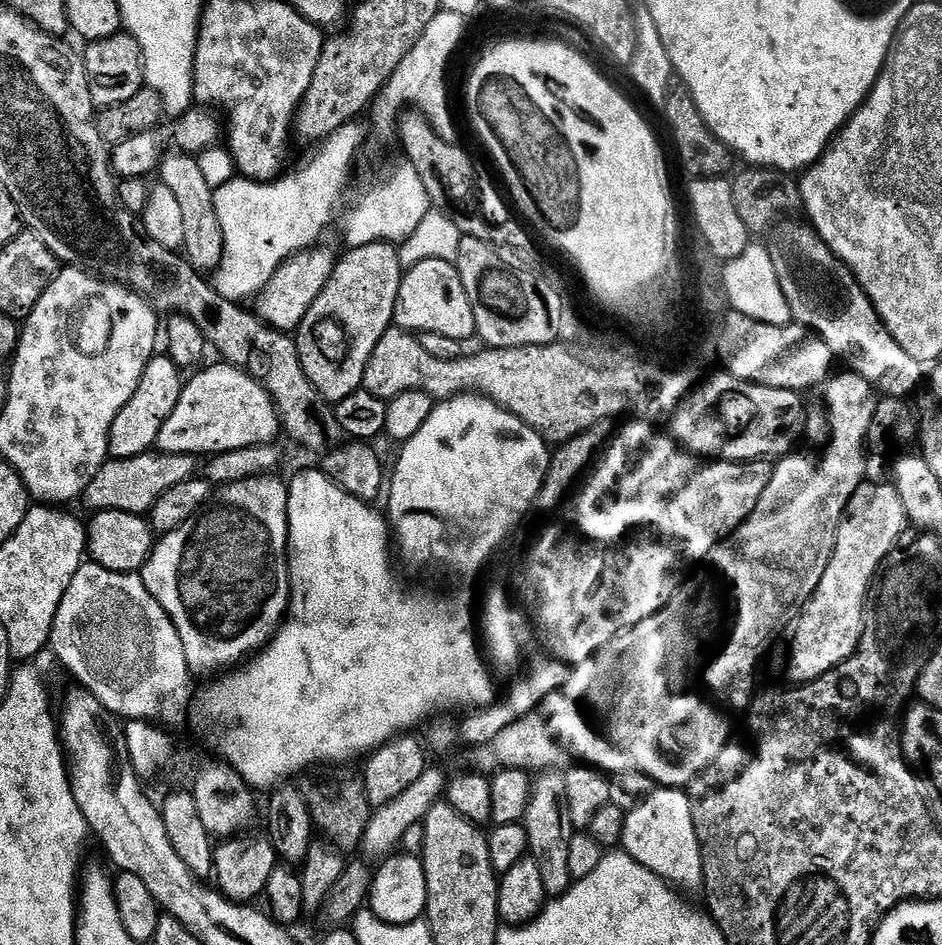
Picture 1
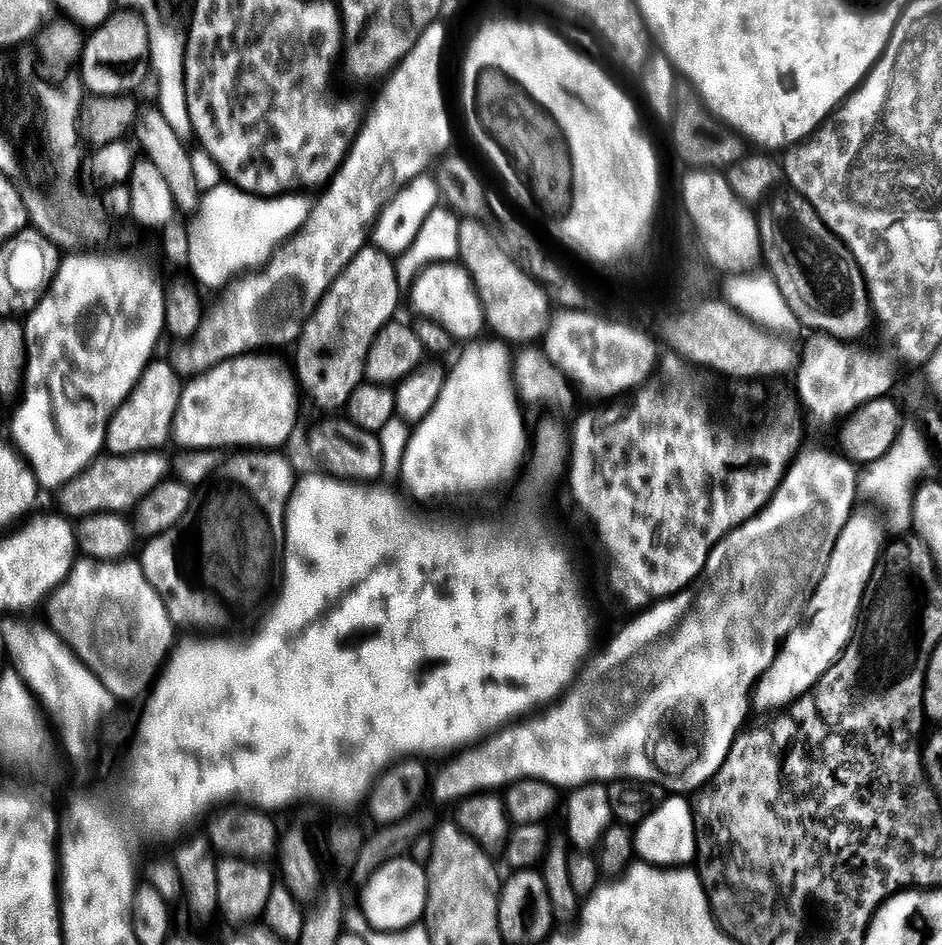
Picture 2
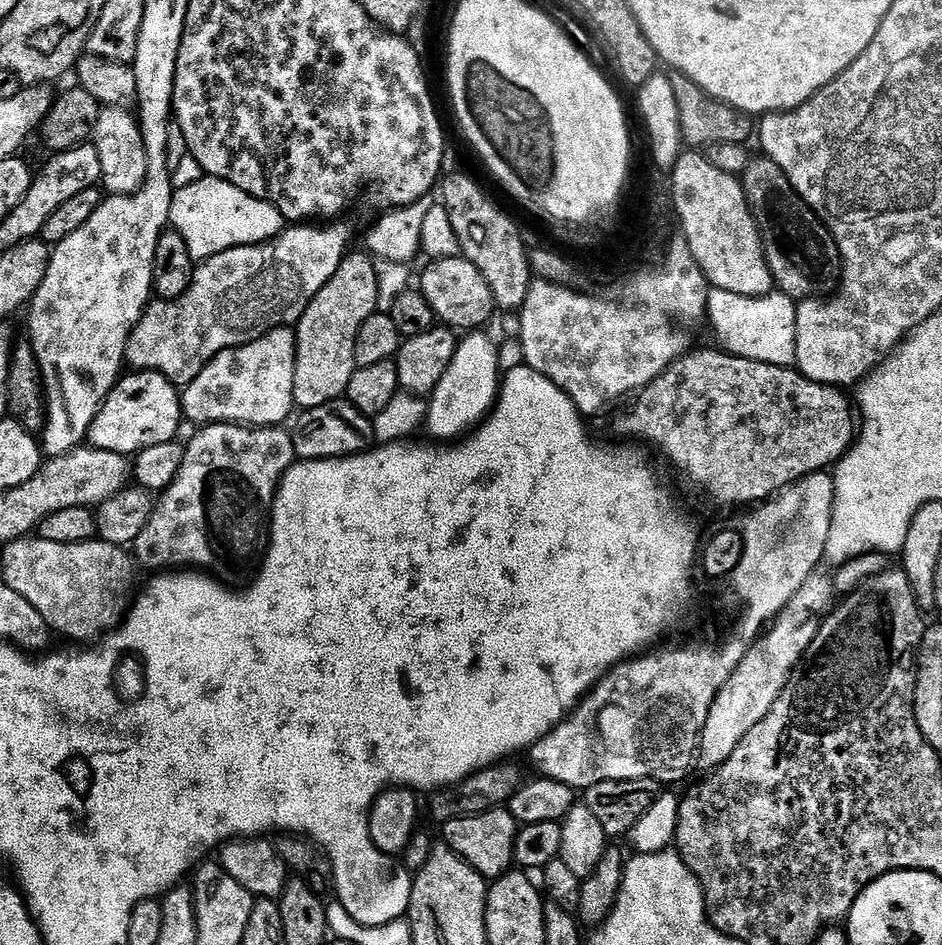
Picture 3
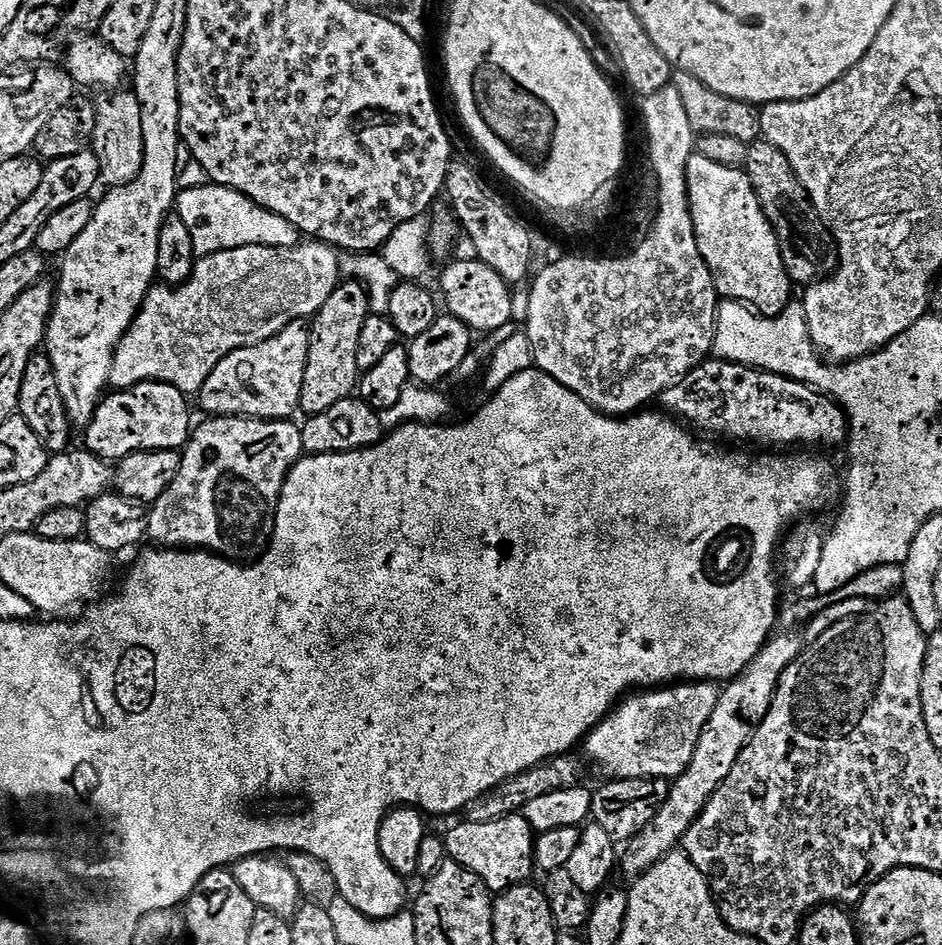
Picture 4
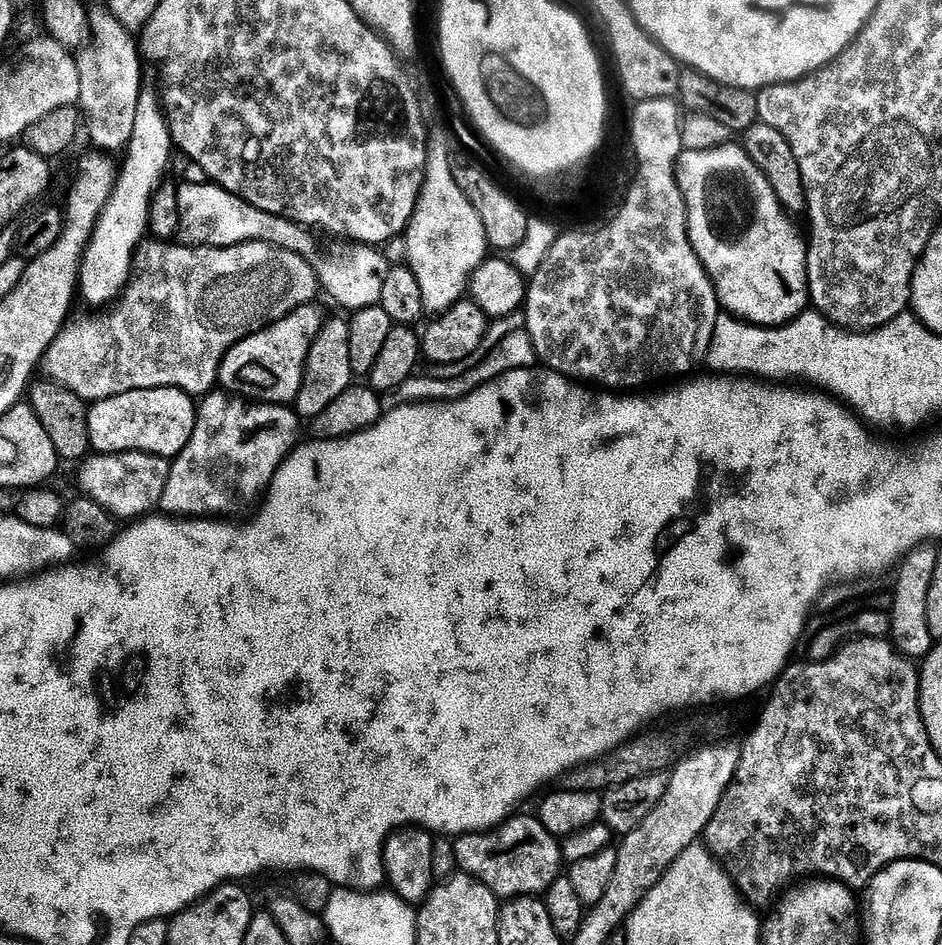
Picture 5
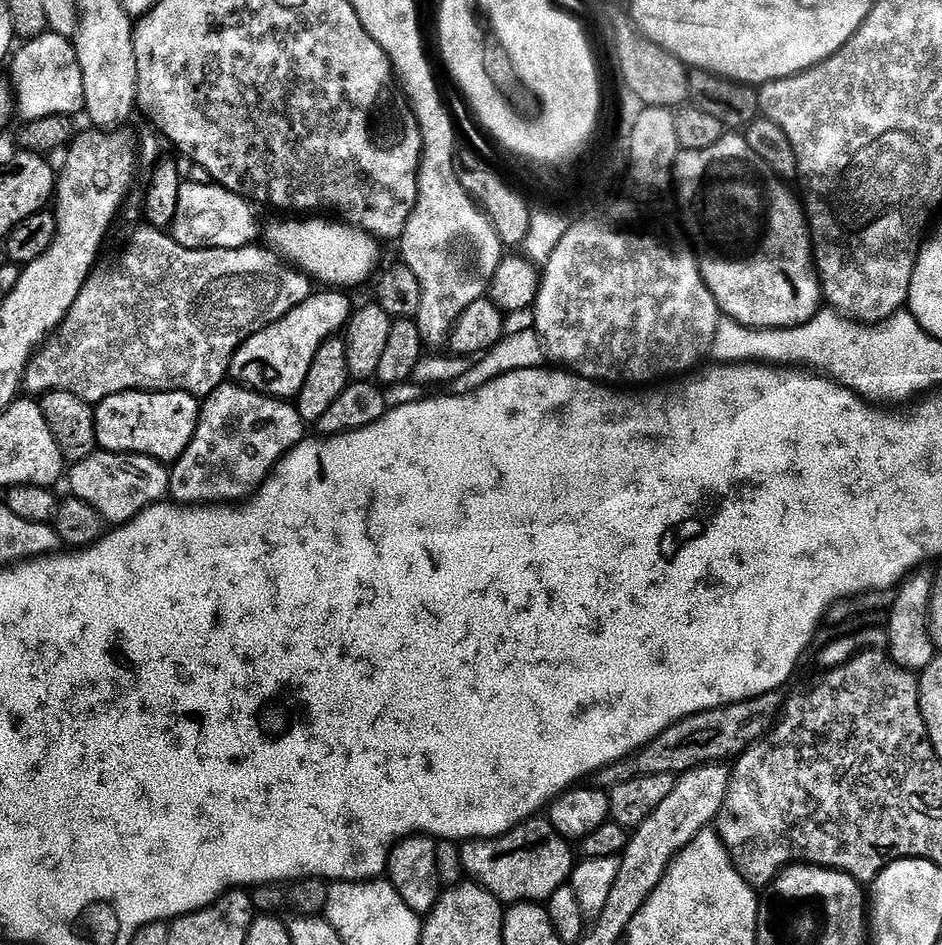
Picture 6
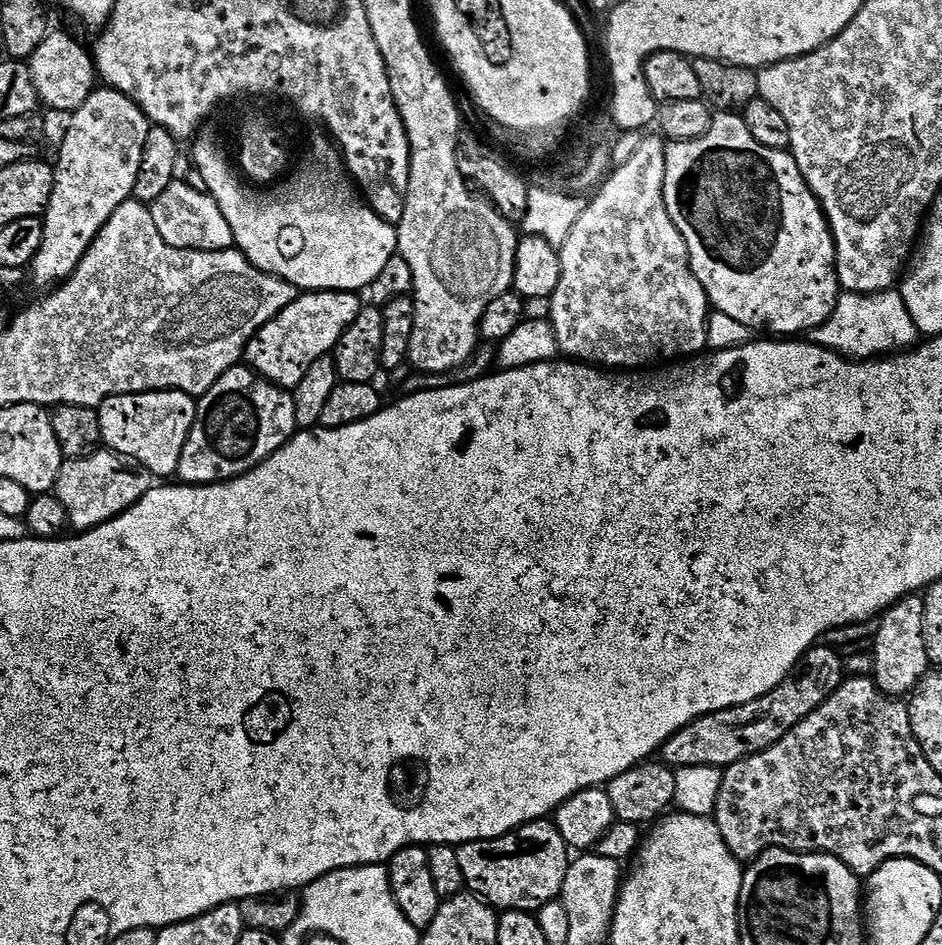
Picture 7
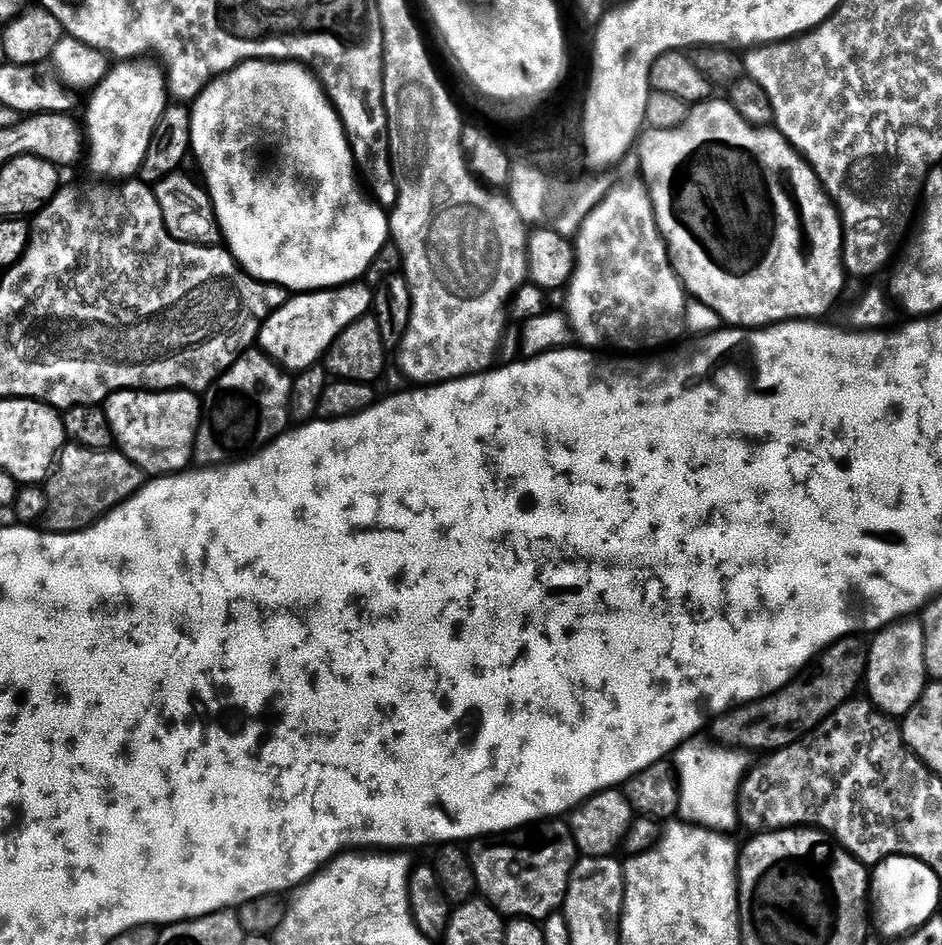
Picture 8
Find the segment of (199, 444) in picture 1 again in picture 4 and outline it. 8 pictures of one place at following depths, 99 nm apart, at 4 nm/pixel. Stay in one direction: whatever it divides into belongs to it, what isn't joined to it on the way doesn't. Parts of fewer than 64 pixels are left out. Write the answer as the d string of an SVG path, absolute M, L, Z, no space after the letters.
M287 324L274 338L234 350L214 366L200 387L198 399L212 416L251 416L257 420L286 420L300 406L302 378L306 374L309 325Z

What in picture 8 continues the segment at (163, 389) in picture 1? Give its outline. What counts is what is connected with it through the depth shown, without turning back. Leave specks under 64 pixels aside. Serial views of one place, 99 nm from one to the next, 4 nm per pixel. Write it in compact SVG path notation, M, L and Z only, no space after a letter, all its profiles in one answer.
M129 390L109 396L103 409L108 415L115 447L149 477L155 478L185 471L193 463L196 432L202 423L200 400L197 393L183 390Z

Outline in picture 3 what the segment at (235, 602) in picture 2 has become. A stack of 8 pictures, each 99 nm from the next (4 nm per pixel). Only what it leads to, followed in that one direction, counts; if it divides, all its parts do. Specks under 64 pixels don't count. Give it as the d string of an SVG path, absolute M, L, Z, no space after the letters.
M243 424L201 427L192 445L187 445L179 476L163 493L151 523L136 540L135 559L143 567L145 564L156 572L163 568L188 568L184 570L215 574L232 586L236 586L239 580L251 581L265 567L272 543L274 509L280 485L289 468L298 460L291 435L284 430L280 426L254 428Z

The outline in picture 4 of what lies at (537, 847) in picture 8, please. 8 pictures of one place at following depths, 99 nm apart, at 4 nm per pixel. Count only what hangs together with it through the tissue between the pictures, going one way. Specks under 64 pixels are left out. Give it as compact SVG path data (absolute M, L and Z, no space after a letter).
M522 814L503 816L490 822L468 820L456 824L448 833L443 833L444 850L447 859L458 866L478 874L488 891L493 894L505 892L519 884L527 884L533 879L532 871L537 871L536 854L537 833Z

